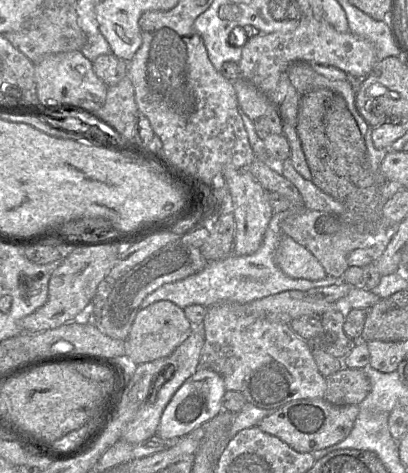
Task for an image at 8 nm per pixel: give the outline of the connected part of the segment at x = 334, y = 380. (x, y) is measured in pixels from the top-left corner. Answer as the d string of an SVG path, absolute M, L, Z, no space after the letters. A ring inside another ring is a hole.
M340 369L325 378L324 400L335 406L359 405L371 390L362 369Z

